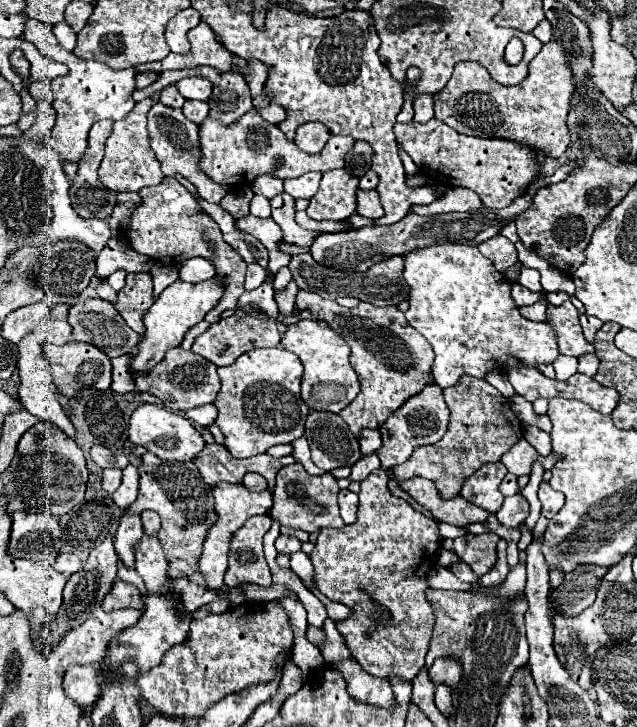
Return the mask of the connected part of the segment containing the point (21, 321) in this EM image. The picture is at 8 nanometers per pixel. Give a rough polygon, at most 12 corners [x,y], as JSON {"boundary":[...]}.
{"boundary":[[32,303],[12,311],[2,337],[20,343],[46,317],[50,305]]}

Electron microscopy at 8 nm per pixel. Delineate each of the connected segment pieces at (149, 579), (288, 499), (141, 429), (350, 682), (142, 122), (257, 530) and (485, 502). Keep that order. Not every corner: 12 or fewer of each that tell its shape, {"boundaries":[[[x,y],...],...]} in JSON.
{"boundaries":[[[142,535],[134,569],[150,593],[170,591],[158,537]],[[332,473],[276,477],[270,515],[308,533],[344,527]],[[158,405],[132,413],[128,437],[164,461],[206,445],[188,417]],[[354,659],[334,665],[358,703],[394,707],[388,679],[368,675]],[[142,99],[114,123],[100,163],[110,191],[140,191],[164,179],[150,149]],[[270,515],[250,517],[232,537],[224,583],[272,585],[262,539]],[[486,463],[464,481],[460,495],[496,513],[506,467]]]}

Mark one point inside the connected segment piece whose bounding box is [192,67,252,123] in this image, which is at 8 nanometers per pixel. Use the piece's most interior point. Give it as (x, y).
(224, 105)

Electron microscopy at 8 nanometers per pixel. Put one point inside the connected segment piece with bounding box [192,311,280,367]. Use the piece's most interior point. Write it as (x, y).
(225, 341)

